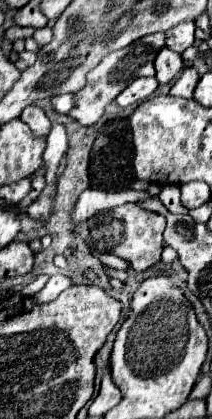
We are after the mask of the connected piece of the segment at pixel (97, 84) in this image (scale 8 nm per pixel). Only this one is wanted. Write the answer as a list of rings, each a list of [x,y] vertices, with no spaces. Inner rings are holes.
[[[151,34],[151,36],[143,36],[139,40],[135,40],[131,46],[111,52],[107,54],[89,74],[87,74],[87,84],[75,92],[75,104],[73,110],[69,112],[69,118],[73,118],[75,122],[79,122],[81,126],[93,126],[97,124],[97,120],[103,116],[105,106],[111,104],[123,88],[127,88],[135,78],[141,76],[155,76],[155,68],[153,68],[153,60],[157,56],[157,52],[165,46],[165,34]]]

